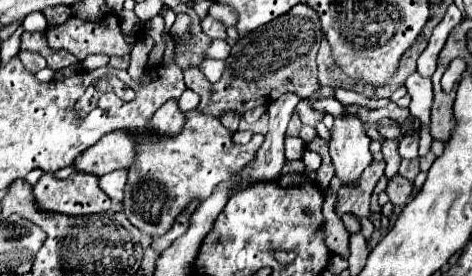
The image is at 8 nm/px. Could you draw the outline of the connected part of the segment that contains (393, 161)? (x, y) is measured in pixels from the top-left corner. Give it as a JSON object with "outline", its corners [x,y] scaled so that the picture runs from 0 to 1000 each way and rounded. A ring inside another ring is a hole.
{"outline":[[[814,507],[809,514],[809,565],[822,587],[818,594],[818,645],[835,638],[847,601],[847,558],[843,558],[843,514],[835,507]]]}

